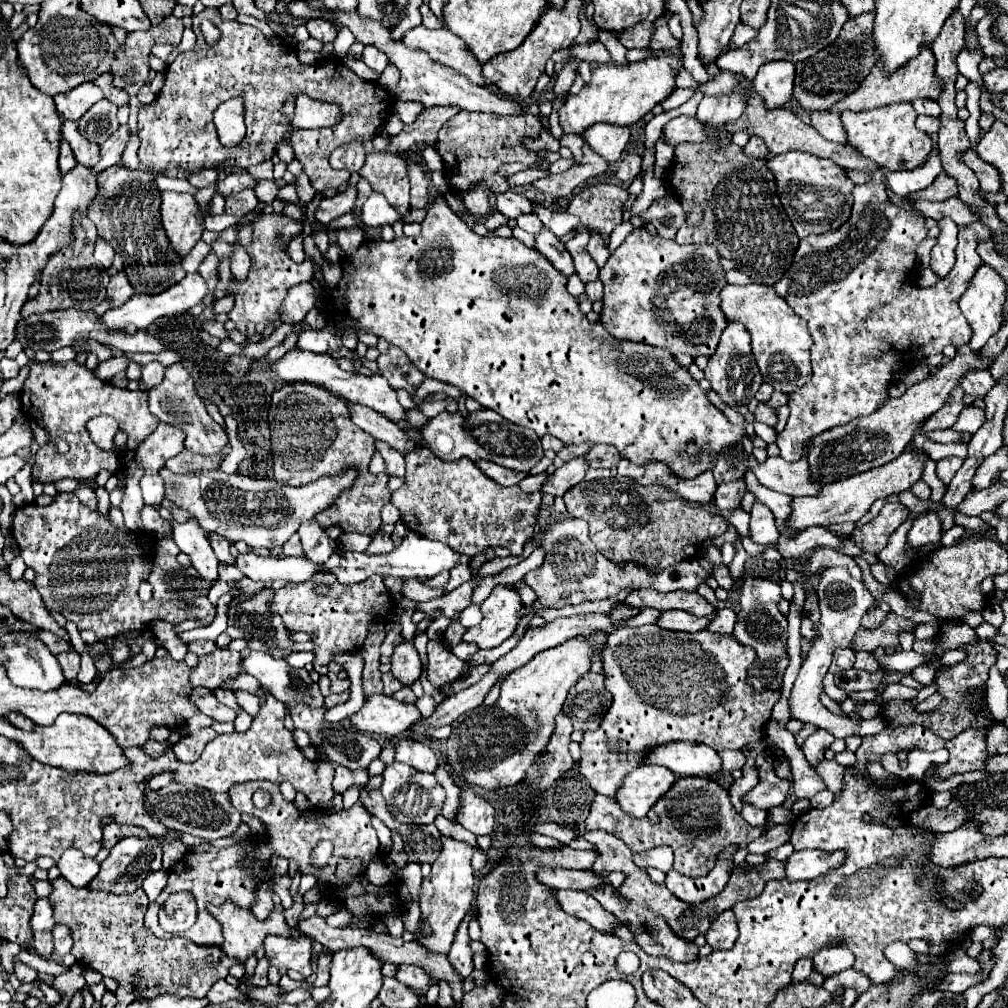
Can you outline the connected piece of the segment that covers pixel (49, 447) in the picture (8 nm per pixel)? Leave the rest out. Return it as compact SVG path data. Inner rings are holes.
M31 362L29 376L21 390L21 410L27 418L43 422L47 428L47 444L41 446L35 454L35 464L31 470L31 480L41 484L55 484L63 478L95 478L99 470L117 472L121 466L119 452L105 452L97 448L85 428L89 418L111 414L121 432L127 434L127 450L135 452L137 446L159 426L159 418L149 410L149 394L143 390L131 392L127 388L117 388L111 382L103 382L93 376L91 370L79 366L77 362ZM63 438L71 448L65 454L59 454L55 440Z

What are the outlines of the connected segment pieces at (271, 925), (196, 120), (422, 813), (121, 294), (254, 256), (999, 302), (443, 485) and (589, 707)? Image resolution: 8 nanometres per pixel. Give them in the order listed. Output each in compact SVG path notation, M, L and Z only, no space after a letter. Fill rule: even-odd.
M277 900L277 908L265 918L265 920L257 920L255 916L253 916L253 912L249 912L249 910L243 910L243 908L237 908L237 906L233 906L233 904L223 904L223 906L219 906L219 908L211 908L211 912L213 912L213 916L217 916L217 920L221 922L221 926L223 926L223 936L225 936L225 942L223 942L223 952L227 954L227 956L233 956L239 964L245 964L247 962L247 958L249 956L253 956L255 952L257 952L257 948L261 948L261 942L263 942L263 938L267 936L267 934L273 935L282 935L284 937L294 937L295 934L300 934L298 926L294 928L289 928L287 924L285 924L285 918L283 918L283 906L281 906L281 900Z
M205 8L203 12L193 16L193 30L197 34L197 46L189 52L177 54L177 58L167 66L165 86L157 94L151 104L143 104L141 114L141 148L139 160L147 170L163 172L171 178L189 178L205 168L229 168L241 166L249 168L271 160L277 150L277 142L283 136L291 136L291 146L295 158L303 165L303 172L309 176L313 188L323 192L327 188L339 188L341 182L349 180L349 172L333 170L329 164L329 156L337 146L359 142L363 144L367 158L361 168L361 176L369 180L371 188L383 194L389 204L393 204L399 212L409 210L409 178L405 160L401 156L393 156L391 152L375 150L371 144L373 134L393 110L391 94L379 84L361 80L353 70L349 70L335 56L325 60L325 64L303 66L299 64L293 48L285 48L279 38L265 40L261 30L239 24L237 20L221 18L217 8ZM203 20L211 20L219 30L221 38L209 46L197 26ZM291 92L307 92L313 100L323 100L329 104L339 104L341 120L329 128L315 130L289 130L289 122L281 118L281 106ZM233 98L245 98L245 124L247 134L237 146L223 146L219 142L213 112L215 108Z
M393 762L383 770L381 792L391 808L391 814L397 816L399 822L413 822L413 824L431 824L435 816L441 814L441 806L445 800L445 790L439 786L433 774L419 772L401 762Z
M119 270L117 274L111 276L111 282L107 286L107 298L113 300L113 306L121 306L125 304L131 296L133 296L133 286L129 284L129 278L125 274L125 270Z
M257 214L255 220L251 222L253 228L253 240L245 248L247 254L251 256L251 270L245 280L231 280L229 282L229 296L233 296L233 308L227 314L243 334L247 324L263 324L269 326L273 324L279 328L281 324L281 304L289 292L291 286L297 286L301 282L313 282L315 276L315 262L311 258L305 258L301 264L293 262L289 256L289 250L283 248L285 244L291 244L297 236L303 236L303 224L299 220L293 220L285 214Z
M989 264L979 266L979 270L971 276L967 284L967 290L959 298L959 308L973 330L973 336L969 340L969 346L973 350L981 350L987 344L987 340L993 334L997 334L997 330L1001 328L1001 310L1003 310L1005 300L1007 300L1007 282L1003 280L1003 276Z
M423 446L405 454L405 460L405 482L393 492L391 504L399 508L409 530L443 542L467 556L475 556L487 546L501 546L511 554L521 554L525 540L533 534L533 516L541 506L539 492L527 494L519 486L499 486L473 460L445 462Z
M589 672L569 690L563 714L571 718L575 730L597 730L609 710L613 696L603 686L603 678L603 674Z

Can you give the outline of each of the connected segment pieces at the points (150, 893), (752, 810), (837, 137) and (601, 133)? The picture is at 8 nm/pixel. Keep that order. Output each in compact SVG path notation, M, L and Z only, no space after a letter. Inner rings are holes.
M161 868L161 870L153 872L149 878L143 880L143 890L145 890L149 902L153 902L153 900L159 896L159 892L165 888L165 884L167 884L167 874L169 874L169 872L167 872L165 868Z
M743 802L743 810L741 810L741 816L747 824L755 826L755 828L767 828L767 812L765 810L759 810L747 802Z
M811 112L811 126L827 140L849 144L845 138L845 128L841 124L839 114L835 112Z
M593 124L585 130L583 138L585 142L597 152L601 158L605 158L609 164L615 164L631 136L629 126L611 126L611 124Z

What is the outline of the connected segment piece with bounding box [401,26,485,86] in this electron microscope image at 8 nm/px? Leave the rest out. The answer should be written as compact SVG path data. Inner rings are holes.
M415 26L405 32L401 42L407 48L417 48L427 52L427 56L435 62L459 70L463 76L469 78L469 82L485 86L485 78L481 76L481 64L477 64L477 60L461 42L461 38L455 36L453 32L445 28L429 30L425 26Z

